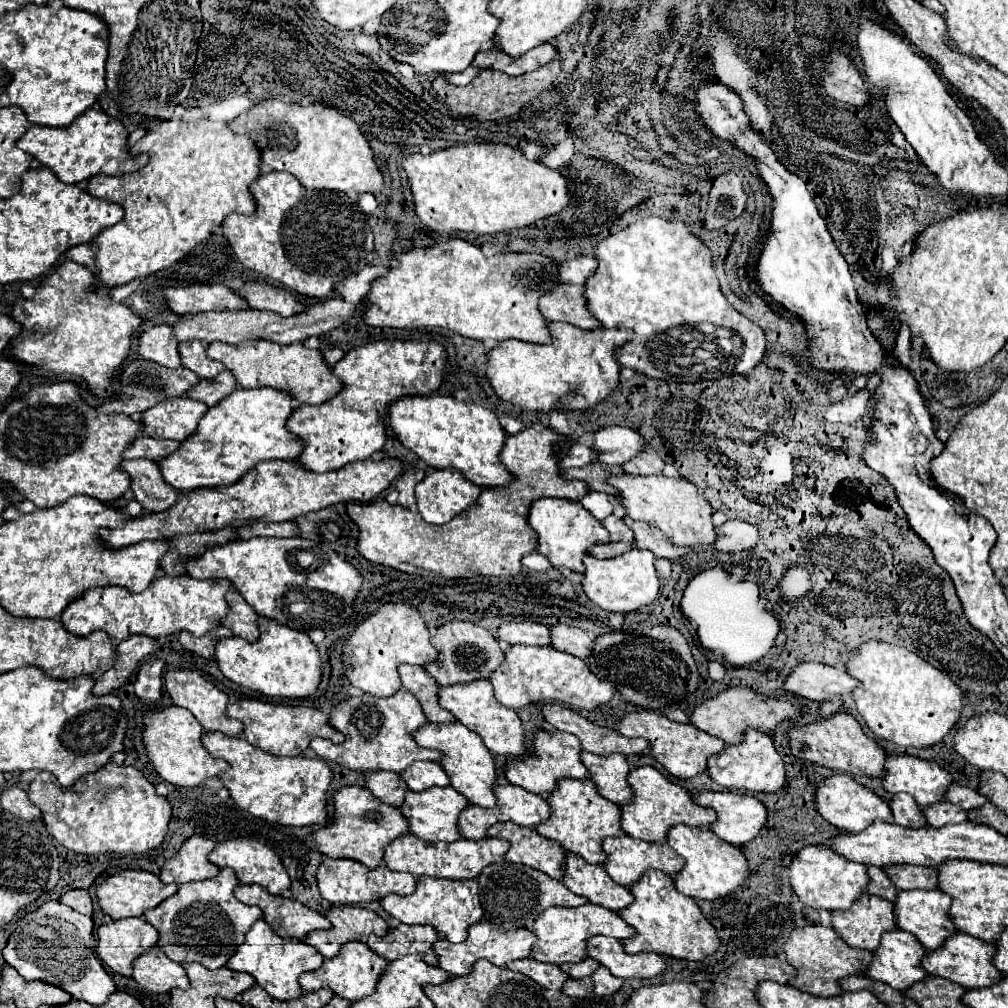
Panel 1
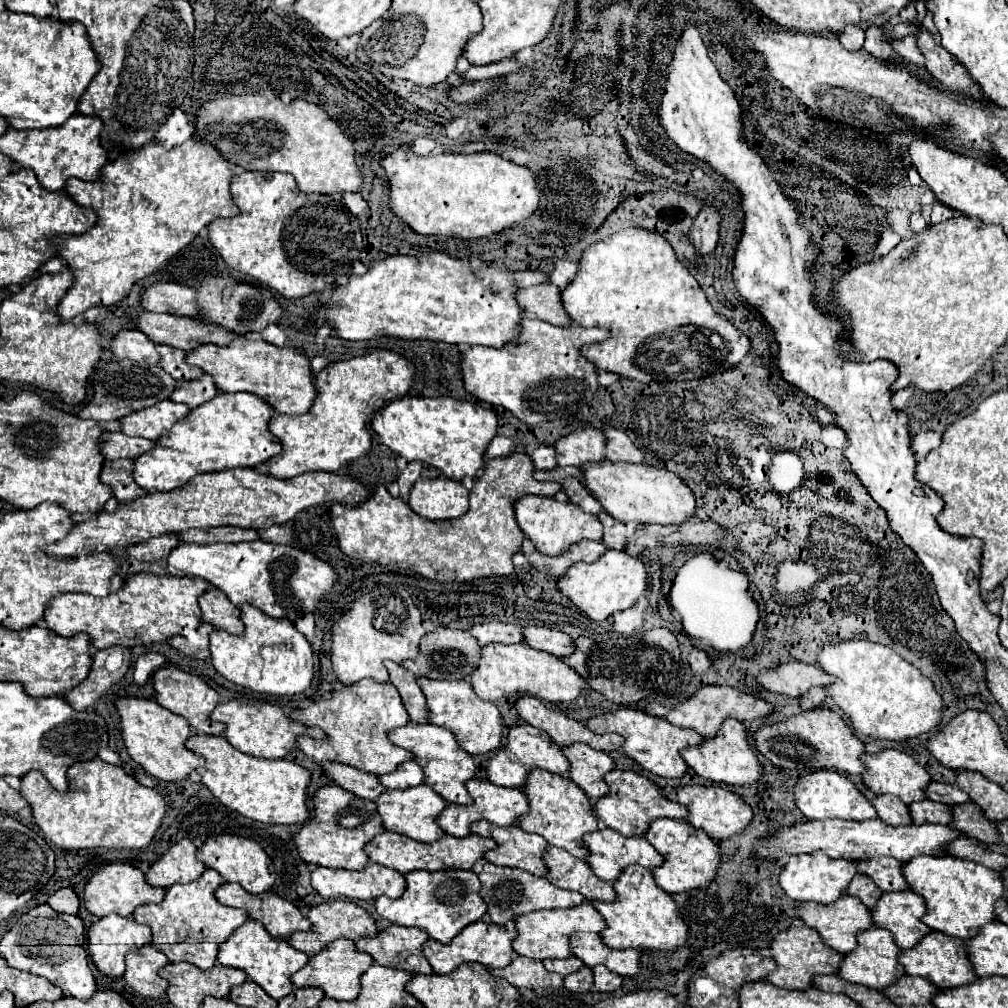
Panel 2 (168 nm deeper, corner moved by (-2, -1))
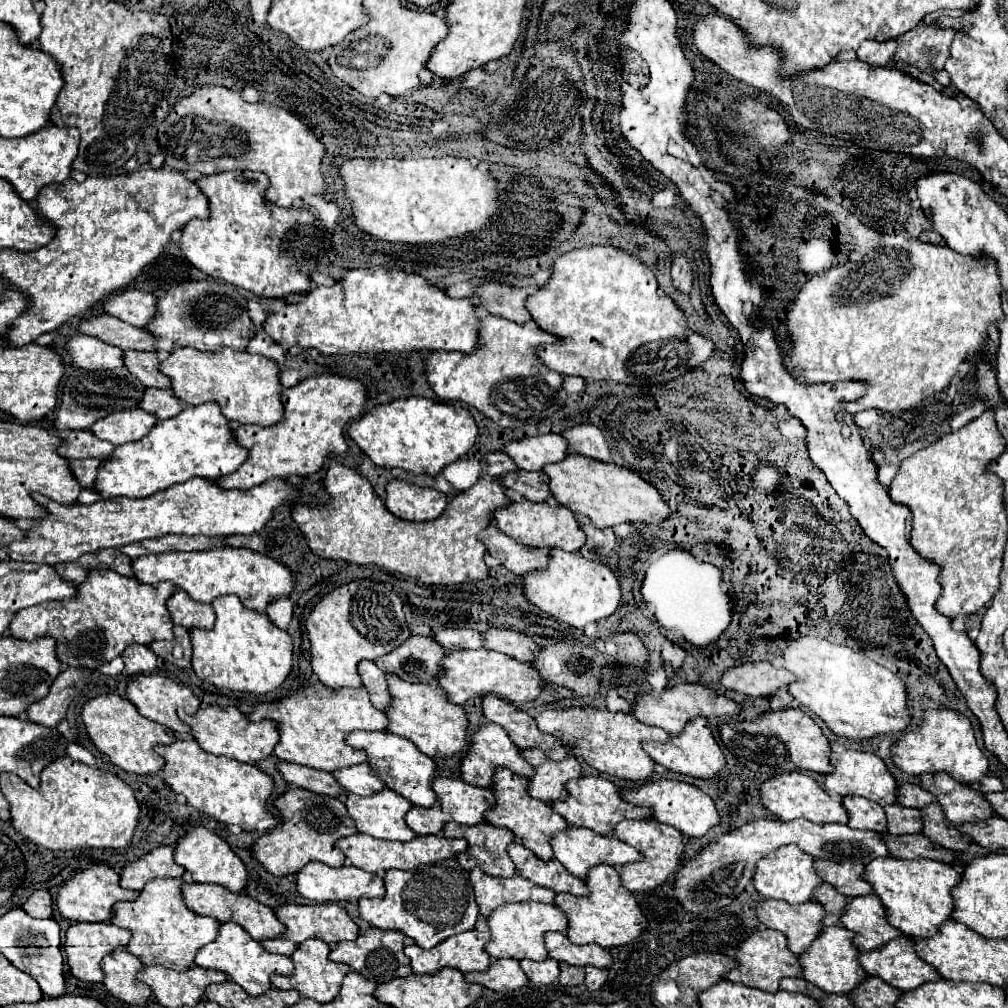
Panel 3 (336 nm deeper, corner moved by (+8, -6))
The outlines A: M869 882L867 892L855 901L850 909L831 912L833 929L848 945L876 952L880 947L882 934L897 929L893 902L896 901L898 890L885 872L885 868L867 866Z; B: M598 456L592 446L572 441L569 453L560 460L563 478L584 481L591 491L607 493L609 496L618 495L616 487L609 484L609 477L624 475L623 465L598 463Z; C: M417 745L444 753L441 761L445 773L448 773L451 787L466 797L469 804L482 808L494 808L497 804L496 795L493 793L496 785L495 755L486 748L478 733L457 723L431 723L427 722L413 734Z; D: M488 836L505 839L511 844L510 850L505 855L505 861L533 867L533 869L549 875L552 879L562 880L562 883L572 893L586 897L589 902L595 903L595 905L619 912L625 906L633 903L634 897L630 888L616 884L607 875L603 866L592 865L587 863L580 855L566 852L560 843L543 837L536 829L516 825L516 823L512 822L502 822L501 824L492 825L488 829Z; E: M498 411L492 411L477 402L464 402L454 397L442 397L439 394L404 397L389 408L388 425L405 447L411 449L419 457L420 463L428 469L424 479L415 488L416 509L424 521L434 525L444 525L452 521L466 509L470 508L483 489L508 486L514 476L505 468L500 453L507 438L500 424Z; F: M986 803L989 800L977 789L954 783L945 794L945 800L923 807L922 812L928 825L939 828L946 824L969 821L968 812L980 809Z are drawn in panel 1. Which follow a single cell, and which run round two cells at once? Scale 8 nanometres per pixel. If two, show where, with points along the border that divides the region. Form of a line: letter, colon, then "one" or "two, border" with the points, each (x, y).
A: two, border (866, 892), (880, 896), (893, 901)
B: two, border (596, 462), (592, 461), (581, 466), (569, 467), (563, 470)
C: one
D: two, border (567, 852), (564, 866), (562, 879)
E: two, border (428, 470), (452, 467), (483, 488)
F: two, border (945, 800), (949, 800), (968, 811)

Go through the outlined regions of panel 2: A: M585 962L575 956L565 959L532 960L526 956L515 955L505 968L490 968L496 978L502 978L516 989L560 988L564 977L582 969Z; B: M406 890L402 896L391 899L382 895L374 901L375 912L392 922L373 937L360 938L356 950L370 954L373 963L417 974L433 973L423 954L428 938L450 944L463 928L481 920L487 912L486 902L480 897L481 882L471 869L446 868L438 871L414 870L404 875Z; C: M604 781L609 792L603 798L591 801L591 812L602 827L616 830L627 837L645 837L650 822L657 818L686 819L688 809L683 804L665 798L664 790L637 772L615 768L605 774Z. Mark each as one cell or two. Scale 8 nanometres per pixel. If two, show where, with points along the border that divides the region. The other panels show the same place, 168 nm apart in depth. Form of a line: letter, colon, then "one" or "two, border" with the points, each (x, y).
A: two, border (541, 961), (548, 970), (559, 973), (563, 977)
B: two, border (391, 924), (397, 923), (420, 927), (428, 937)
C: one

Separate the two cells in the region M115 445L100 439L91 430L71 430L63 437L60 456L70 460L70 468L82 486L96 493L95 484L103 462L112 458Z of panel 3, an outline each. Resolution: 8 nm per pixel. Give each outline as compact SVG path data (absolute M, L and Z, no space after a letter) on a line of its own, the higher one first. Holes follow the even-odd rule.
M71 430L64 435L58 451L68 460L95 458L106 462L115 449L114 444L98 438L91 430Z
M95 458L70 460L72 473L76 476L76 480L80 483L82 489L87 489L92 491L92 493L97 492L95 491L96 478L102 463L103 461Z

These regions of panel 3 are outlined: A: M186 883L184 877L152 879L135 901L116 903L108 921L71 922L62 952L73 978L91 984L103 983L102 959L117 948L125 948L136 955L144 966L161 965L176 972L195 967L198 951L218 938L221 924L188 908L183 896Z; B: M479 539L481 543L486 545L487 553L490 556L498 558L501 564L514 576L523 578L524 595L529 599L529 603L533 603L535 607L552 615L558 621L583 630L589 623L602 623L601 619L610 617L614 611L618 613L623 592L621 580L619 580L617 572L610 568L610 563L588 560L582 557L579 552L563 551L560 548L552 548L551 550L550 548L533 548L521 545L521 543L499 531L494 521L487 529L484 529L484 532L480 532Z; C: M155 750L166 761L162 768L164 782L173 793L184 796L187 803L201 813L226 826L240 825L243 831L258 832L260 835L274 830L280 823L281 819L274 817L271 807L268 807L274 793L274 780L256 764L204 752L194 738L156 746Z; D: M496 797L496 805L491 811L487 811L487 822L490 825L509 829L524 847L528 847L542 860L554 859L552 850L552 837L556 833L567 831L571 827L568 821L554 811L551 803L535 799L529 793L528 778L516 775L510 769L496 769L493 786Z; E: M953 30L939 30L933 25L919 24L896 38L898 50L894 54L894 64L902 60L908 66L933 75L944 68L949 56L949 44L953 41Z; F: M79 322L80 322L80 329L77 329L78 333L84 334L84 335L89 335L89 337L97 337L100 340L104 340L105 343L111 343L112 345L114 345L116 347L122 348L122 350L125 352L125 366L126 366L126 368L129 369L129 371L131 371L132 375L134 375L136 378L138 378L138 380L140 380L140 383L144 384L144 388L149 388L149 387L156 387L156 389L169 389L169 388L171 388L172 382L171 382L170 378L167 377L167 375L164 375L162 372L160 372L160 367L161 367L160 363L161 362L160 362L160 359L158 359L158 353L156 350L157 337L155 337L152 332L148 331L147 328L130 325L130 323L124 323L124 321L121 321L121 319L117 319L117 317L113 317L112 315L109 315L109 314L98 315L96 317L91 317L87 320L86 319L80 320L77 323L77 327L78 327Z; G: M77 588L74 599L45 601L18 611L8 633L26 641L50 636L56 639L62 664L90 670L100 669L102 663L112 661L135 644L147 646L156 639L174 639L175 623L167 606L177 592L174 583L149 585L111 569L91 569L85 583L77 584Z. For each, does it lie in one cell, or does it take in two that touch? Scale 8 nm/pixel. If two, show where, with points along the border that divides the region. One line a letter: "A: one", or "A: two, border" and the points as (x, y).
A: two, border (109, 919), (118, 926), (126, 928), (131, 933), (126, 948)
B: two, border (551, 550), (547, 564), (543, 569), (534, 570), (522, 577)
C: one
D: one
E: one
F: two, border (155, 350), (128, 349), (124, 351)
G: one

